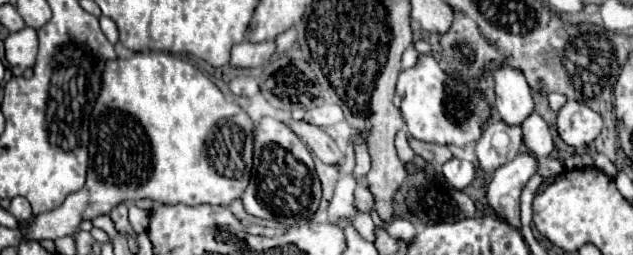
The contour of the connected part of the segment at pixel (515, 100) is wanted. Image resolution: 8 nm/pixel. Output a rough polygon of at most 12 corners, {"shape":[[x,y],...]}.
{"shape":[[493,70],[495,110],[507,126],[533,112],[531,88],[519,70]]}

